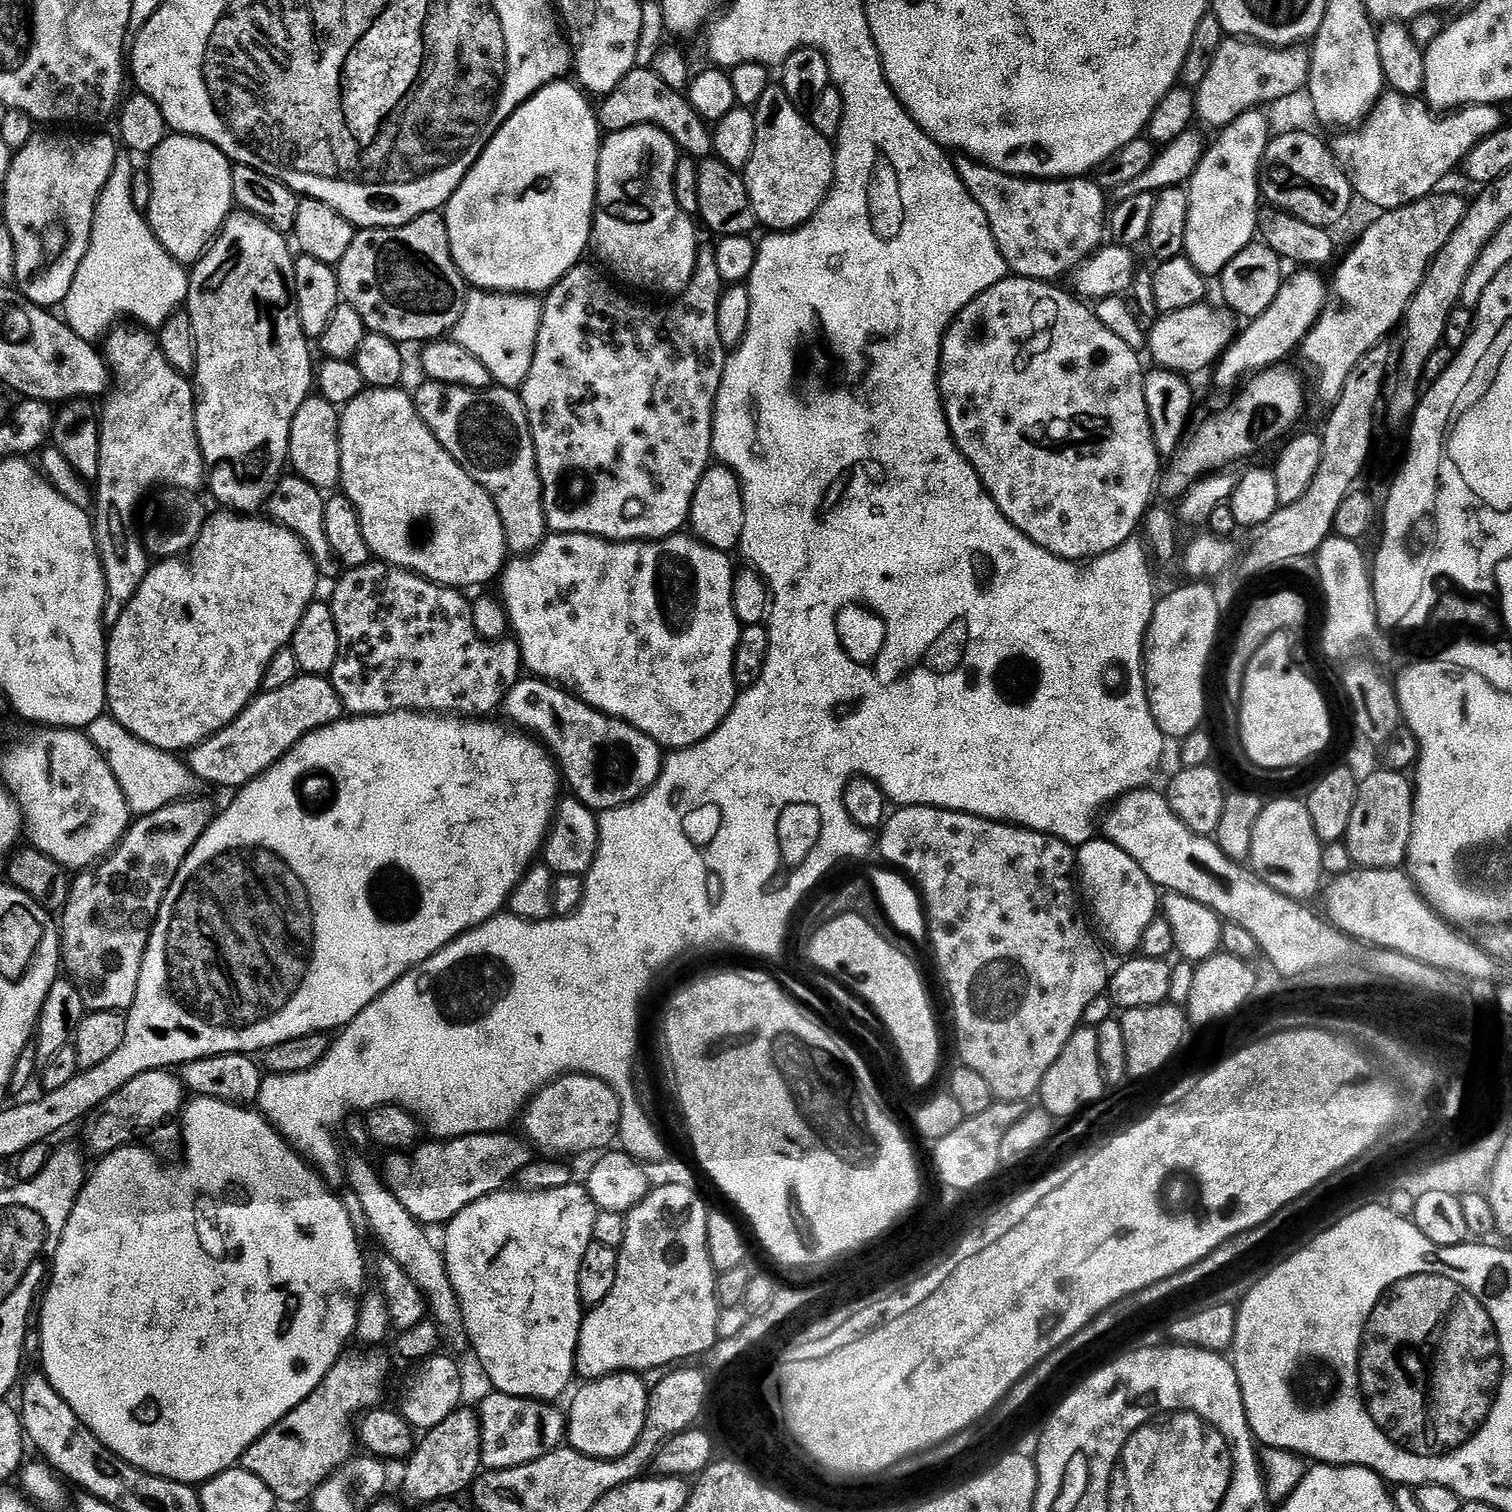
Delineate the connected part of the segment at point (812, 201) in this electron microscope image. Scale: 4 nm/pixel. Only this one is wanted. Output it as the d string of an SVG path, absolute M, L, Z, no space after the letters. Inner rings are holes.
M769 83L766 94L762 94L762 98L758 98L755 109L756 113L756 133L754 134L754 154L750 154L750 162L747 168L743 169L742 175L744 183L748 186L748 197L752 203L752 212L761 225L764 224L773 233L790 232L793 228L800 228L806 223L813 214L822 206L822 202L828 197L828 191L832 188L832 180L836 176L836 153L834 151L833 141L828 140L822 134L818 134L818 130L814 130L811 119L795 104L790 102L790 98L785 94L783 87L779 83Z

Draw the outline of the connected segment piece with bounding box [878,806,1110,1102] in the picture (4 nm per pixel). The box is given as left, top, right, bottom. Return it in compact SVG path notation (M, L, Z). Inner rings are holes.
M897 807L885 819L878 835L880 852L892 863L889 865L906 874L909 881L918 885L922 897L922 911L926 917L926 936L929 941L932 939L932 952L936 955L936 964L940 967L940 976L948 987L949 998L952 999L952 1016L956 1019L956 1048L960 1051L959 1063L965 1068L975 1070L981 1076L982 1082L990 1086L997 1101L1028 1102L1031 1096L1033 1099L1039 1093L1042 1078L1046 1078L1046 1070L1050 1070L1050 1066L1058 1062L1058 1054L1062 1054L1066 1042L1070 1042L1076 1029L1084 1024L1086 1006L1090 1006L1094 998L1105 995L1110 979L1110 968L1104 965L1104 956L1100 953L1101 945L1089 921L1076 917L1078 892L1074 884L1072 889L1072 884L1068 881L1074 876L1073 849L1064 840L1041 832L1032 832L1028 828L1018 828L995 820L984 820L981 816L968 816L965 812L948 812L944 808Z

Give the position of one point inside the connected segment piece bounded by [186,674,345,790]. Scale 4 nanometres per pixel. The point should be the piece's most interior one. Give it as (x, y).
(274, 722)

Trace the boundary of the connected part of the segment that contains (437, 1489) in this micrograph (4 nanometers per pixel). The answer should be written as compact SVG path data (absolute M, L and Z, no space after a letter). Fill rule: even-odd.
M457 1410L419 1437L404 1472L404 1496L412 1504L423 1506L448 1502L459 1492L467 1493L481 1471L480 1423L475 1411Z

